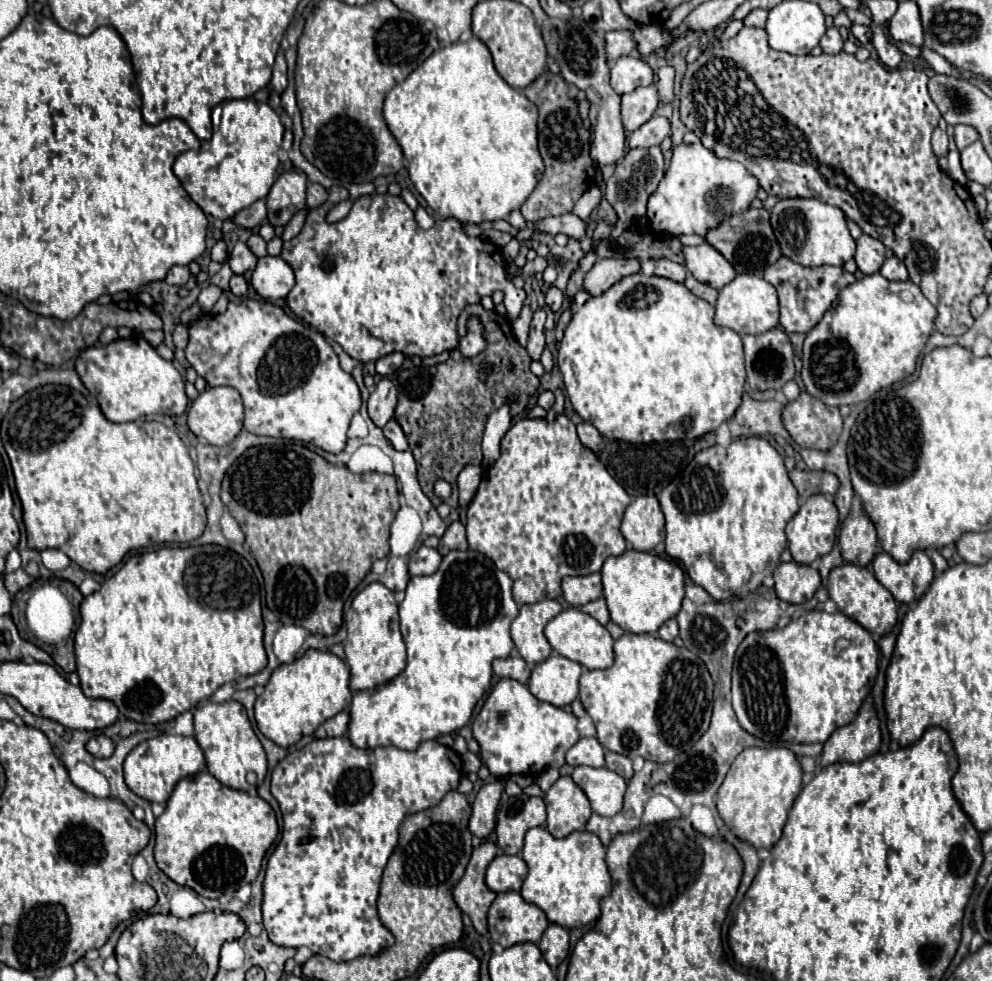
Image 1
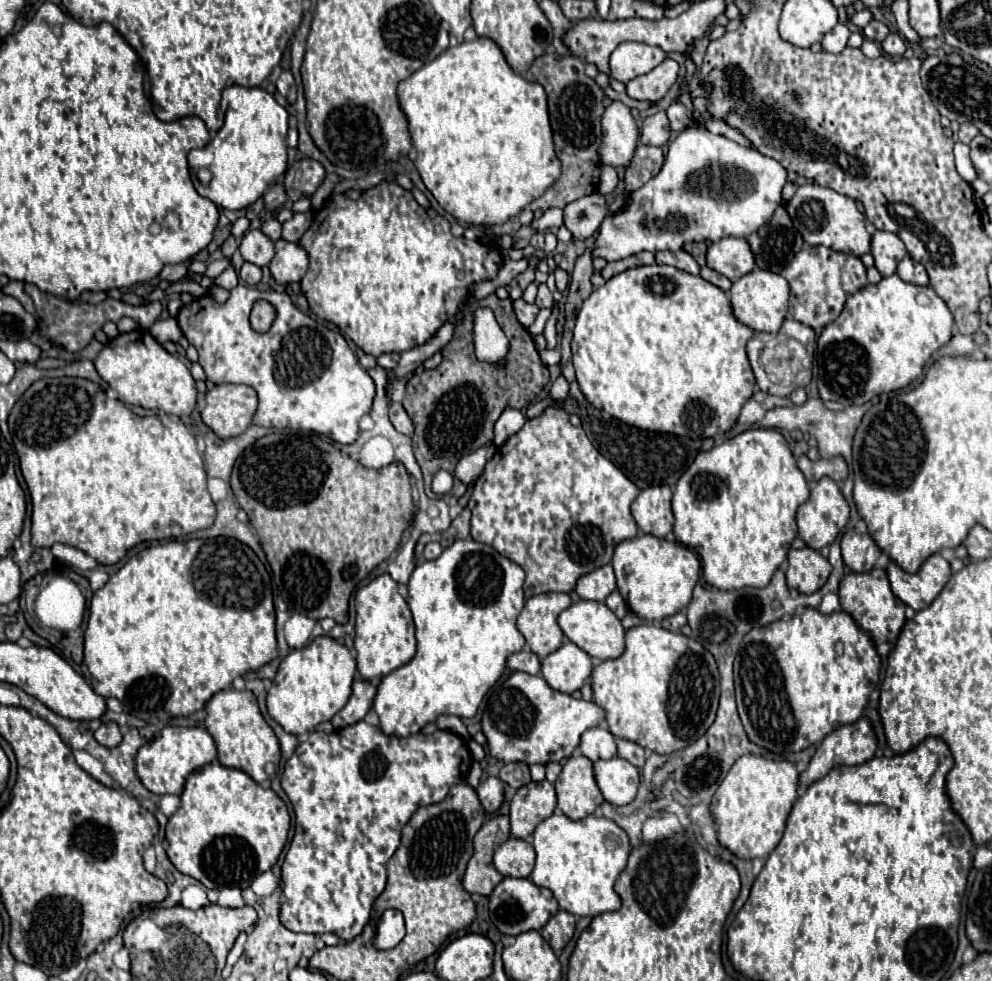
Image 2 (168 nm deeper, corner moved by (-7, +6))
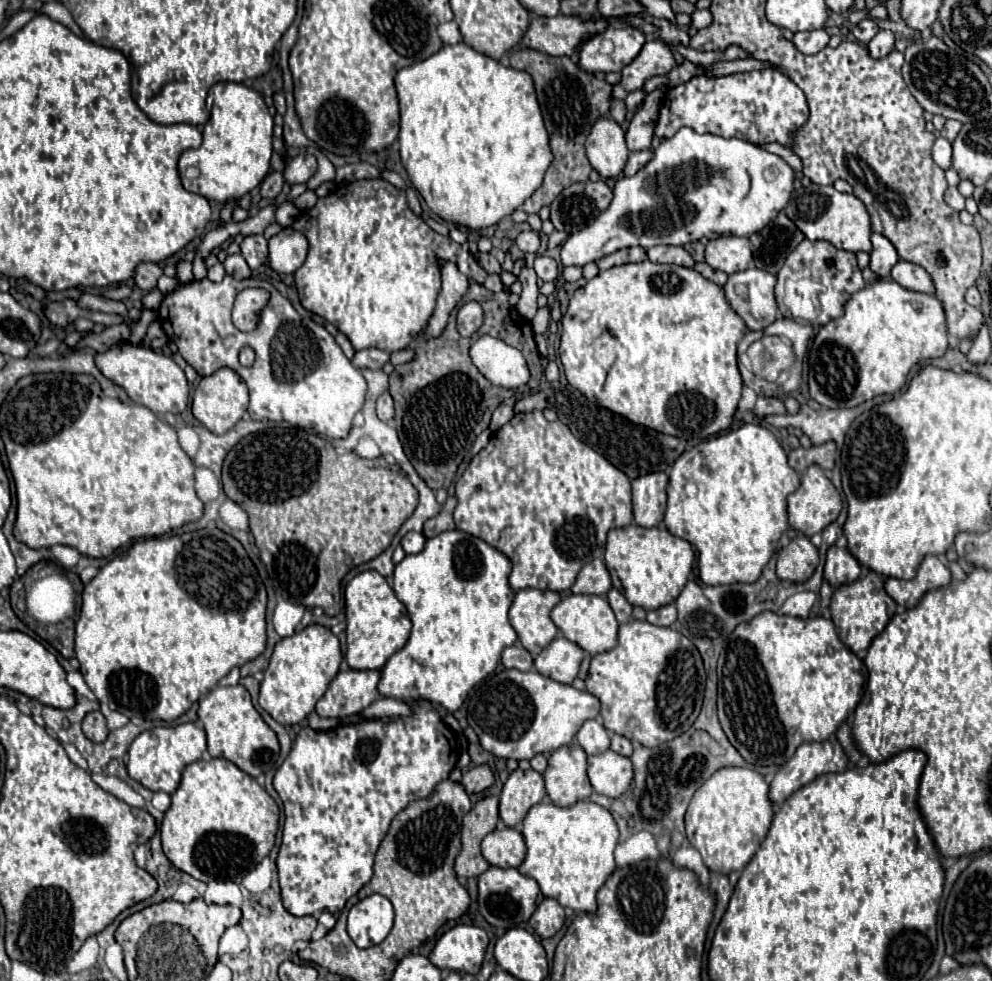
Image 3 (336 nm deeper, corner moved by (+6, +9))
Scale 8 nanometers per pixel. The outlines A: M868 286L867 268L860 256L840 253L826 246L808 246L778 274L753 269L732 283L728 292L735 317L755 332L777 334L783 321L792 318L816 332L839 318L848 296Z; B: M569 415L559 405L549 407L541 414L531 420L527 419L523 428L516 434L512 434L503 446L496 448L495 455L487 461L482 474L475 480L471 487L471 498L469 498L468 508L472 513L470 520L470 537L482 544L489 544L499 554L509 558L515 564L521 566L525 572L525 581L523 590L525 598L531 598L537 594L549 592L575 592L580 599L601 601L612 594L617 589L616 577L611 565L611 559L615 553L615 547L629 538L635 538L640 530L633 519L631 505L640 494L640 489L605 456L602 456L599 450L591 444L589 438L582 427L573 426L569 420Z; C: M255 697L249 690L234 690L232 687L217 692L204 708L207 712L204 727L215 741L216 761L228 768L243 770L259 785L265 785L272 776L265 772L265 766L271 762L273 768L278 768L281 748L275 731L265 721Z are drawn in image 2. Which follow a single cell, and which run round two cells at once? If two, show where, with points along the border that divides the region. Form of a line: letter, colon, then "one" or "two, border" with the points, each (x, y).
A: two, border (779, 274), (786, 279), (789, 287), (787, 303), (787, 314), (789, 317)
B: two, border (610, 563), (605, 563), (585, 573), (575, 583), (574, 591)
C: one

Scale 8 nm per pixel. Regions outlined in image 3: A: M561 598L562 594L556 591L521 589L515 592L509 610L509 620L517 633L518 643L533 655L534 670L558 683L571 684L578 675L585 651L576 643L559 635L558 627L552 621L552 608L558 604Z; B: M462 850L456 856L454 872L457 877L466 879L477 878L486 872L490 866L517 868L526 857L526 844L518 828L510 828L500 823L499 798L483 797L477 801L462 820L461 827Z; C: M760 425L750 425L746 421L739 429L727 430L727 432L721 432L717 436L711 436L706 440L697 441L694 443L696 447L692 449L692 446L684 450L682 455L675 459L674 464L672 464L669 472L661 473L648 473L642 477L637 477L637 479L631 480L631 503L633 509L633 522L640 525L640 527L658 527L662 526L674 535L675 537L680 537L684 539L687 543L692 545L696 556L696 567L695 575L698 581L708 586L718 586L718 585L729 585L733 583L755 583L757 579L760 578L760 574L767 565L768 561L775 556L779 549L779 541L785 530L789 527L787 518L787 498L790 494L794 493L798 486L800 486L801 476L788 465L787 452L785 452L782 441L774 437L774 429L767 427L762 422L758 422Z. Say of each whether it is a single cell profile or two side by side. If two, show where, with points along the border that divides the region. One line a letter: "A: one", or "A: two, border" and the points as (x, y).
A: two, border (558, 635), (545, 646), (533, 658)
B: two, border (500, 823), (480, 843), (481, 855), (490, 865)
C: two, border (667, 472), (666, 505), (663, 524)

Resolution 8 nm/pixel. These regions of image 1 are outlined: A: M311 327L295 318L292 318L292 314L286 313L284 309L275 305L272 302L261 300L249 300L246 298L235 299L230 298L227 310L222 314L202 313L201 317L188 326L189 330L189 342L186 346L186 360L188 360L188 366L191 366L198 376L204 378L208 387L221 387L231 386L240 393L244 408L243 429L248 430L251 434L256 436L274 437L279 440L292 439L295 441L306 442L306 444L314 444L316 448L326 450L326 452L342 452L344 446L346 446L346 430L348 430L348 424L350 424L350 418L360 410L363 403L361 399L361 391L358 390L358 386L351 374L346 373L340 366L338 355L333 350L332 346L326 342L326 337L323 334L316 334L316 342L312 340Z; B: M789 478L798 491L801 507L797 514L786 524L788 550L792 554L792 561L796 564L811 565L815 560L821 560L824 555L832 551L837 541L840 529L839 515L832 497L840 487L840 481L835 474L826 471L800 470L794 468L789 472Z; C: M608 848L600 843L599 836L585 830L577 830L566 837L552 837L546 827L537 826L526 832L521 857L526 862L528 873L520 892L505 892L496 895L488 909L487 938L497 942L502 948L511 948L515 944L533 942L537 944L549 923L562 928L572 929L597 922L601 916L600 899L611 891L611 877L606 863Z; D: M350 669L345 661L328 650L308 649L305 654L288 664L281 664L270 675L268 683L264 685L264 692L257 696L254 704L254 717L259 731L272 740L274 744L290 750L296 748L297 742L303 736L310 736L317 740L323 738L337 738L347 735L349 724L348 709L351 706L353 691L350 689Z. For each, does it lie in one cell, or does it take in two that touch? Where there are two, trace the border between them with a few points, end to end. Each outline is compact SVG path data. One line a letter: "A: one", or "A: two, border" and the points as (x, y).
A: one
B: two, border (831, 498), (823, 493), (814, 493), (802, 500)
C: two, border (519, 892), (525, 900), (533, 903), (545, 915), (548, 923)
D: two, border (347, 711), (342, 710), (326, 719), (313, 734)

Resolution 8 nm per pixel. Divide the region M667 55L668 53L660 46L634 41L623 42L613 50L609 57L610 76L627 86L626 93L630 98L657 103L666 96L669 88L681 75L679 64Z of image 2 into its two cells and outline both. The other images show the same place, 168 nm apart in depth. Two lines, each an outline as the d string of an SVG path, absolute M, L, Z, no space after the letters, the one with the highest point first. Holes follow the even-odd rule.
M634 41L623 42L609 57L610 76L626 85L633 78L654 70L667 55L660 46Z
M667 57L654 70L630 80L626 84L626 93L630 98L639 101L649 100L652 103L657 103L666 96L665 94L668 93L669 88L676 82L679 75L681 75L679 64L673 58Z

